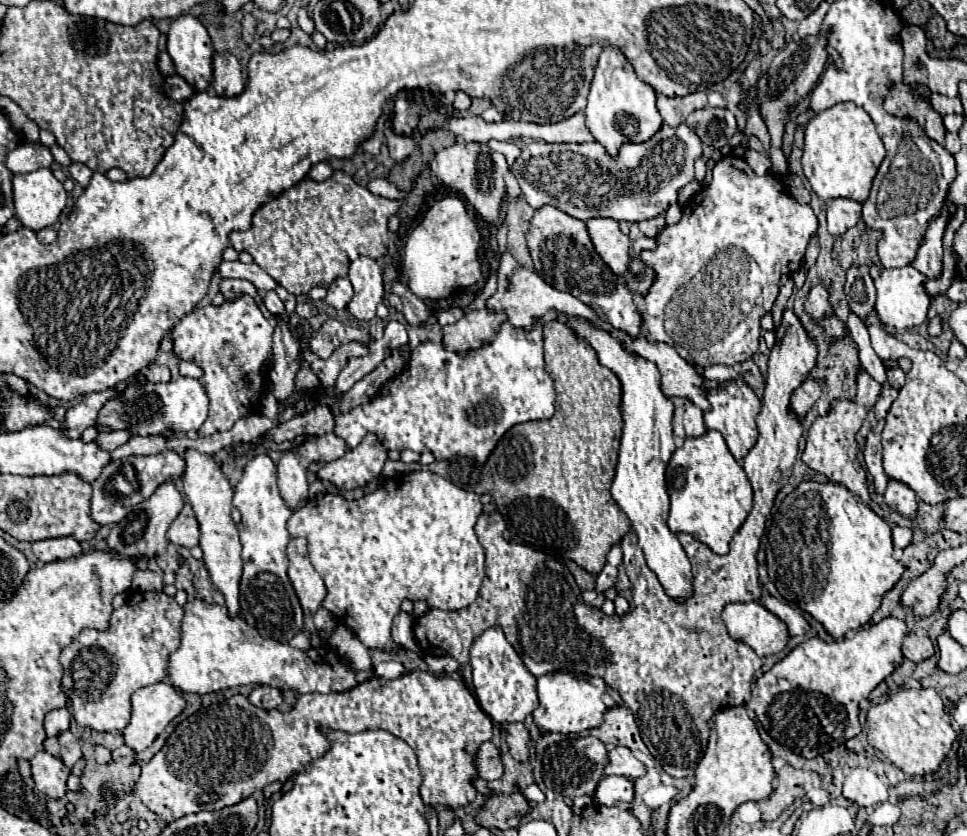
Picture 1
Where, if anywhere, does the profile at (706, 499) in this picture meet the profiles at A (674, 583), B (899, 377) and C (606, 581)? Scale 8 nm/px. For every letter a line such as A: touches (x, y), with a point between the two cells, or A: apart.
A: touches (668, 494)
B: apart
C: apart

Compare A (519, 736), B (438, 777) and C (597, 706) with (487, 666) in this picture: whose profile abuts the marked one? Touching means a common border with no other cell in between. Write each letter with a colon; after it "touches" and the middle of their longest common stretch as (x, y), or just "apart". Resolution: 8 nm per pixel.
A: touches (512, 722)
B: touches (483, 709)
C: touches (537, 696)

